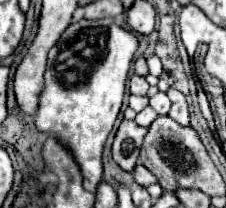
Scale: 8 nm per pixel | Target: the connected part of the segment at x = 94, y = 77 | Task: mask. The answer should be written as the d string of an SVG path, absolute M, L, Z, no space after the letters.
M112 18L78 20L66 28L48 54L46 88L40 96L36 128L56 134L72 150L76 162L80 162L88 192L96 192L102 182L102 148L120 112L128 70L138 46L138 36L118 26Z

